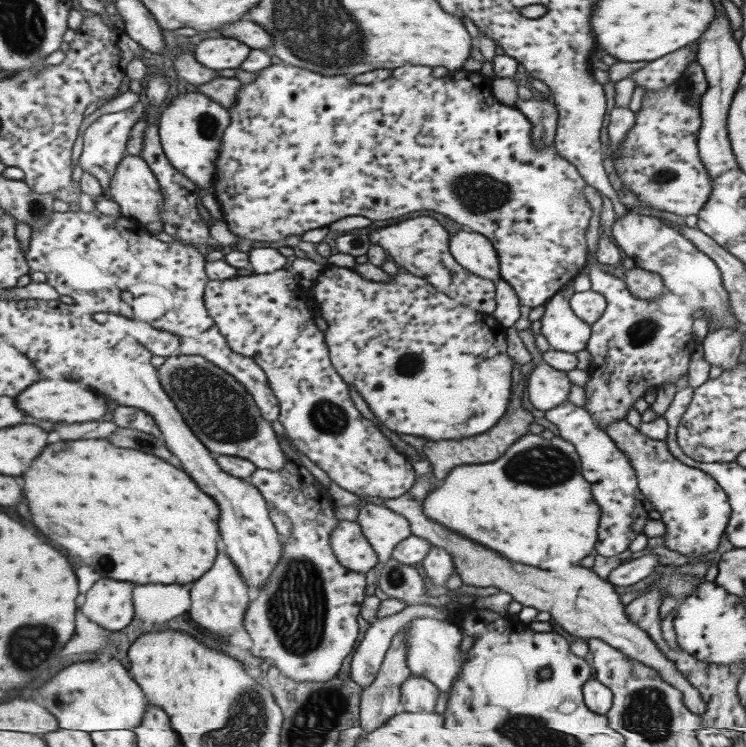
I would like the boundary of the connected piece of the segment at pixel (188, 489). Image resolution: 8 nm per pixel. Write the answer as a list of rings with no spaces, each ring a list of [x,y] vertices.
[[[71,440],[71,442],[55,442],[55,444],[47,444],[43,448],[43,452],[31,462],[31,466],[23,472],[23,496],[29,504],[29,512],[31,512],[31,522],[39,528],[39,530],[53,530],[53,540],[59,542],[63,548],[67,548],[73,556],[77,556],[83,564],[91,566],[93,570],[97,570],[99,576],[103,578],[111,578],[111,580],[119,580],[119,582],[135,582],[135,584],[189,584],[193,580],[197,580],[199,576],[203,576],[217,554],[215,542],[219,536],[219,528],[217,528],[217,518],[219,518],[219,510],[217,504],[213,504],[213,498],[203,494],[199,488],[195,488],[195,482],[181,470],[175,468],[171,464],[167,464],[165,460],[151,456],[151,454],[143,454],[137,450],[127,450],[127,448],[115,448],[105,440]]]

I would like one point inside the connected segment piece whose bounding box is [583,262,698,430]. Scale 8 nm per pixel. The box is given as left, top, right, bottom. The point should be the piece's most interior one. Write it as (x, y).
(636, 344)

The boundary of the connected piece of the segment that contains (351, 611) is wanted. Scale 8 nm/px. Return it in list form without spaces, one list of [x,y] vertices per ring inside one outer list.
[[[276,435],[279,446],[283,449],[284,464],[279,472],[265,468],[256,468],[248,477],[250,482],[265,500],[267,506],[281,511],[291,519],[291,536],[281,538],[281,558],[271,570],[269,578],[259,591],[252,593],[251,600],[243,614],[243,628],[251,639],[250,653],[257,658],[268,660],[270,665],[284,677],[301,683],[323,683],[332,680],[341,668],[341,662],[353,648],[357,638],[357,616],[363,602],[363,591],[366,587],[362,573],[353,572],[341,566],[333,556],[329,546],[329,535],[338,524],[334,517],[334,506],[327,489],[315,480],[300,464],[289,440]]]

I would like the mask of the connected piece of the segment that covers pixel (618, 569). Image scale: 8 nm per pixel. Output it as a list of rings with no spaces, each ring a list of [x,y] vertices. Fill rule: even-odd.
[[[645,554],[630,561],[621,562],[619,565],[612,565],[607,570],[609,576],[606,580],[613,586],[629,586],[649,576],[657,565],[655,554]]]

